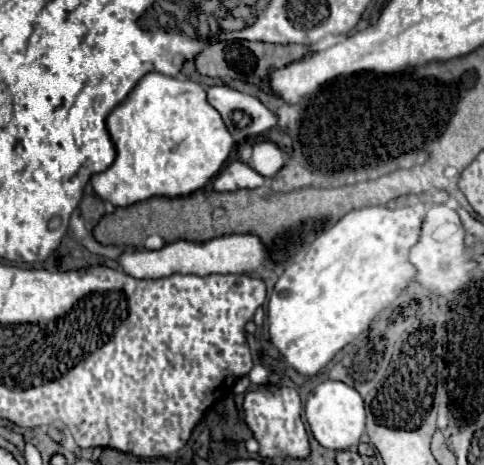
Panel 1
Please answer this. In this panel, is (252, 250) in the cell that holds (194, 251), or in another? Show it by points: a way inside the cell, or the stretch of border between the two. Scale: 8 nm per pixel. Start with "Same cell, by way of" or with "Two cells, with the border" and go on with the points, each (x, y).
Same cell, by way of (214, 262)

